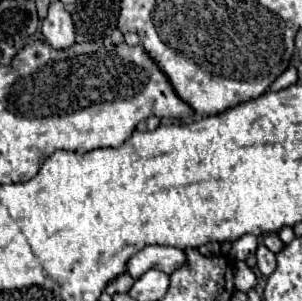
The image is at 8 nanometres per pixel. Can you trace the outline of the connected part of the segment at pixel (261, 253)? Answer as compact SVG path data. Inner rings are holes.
M262 242L258 244L258 252L256 252L256 260L258 260L258 270L266 276L270 276L276 268L276 254L270 252Z

